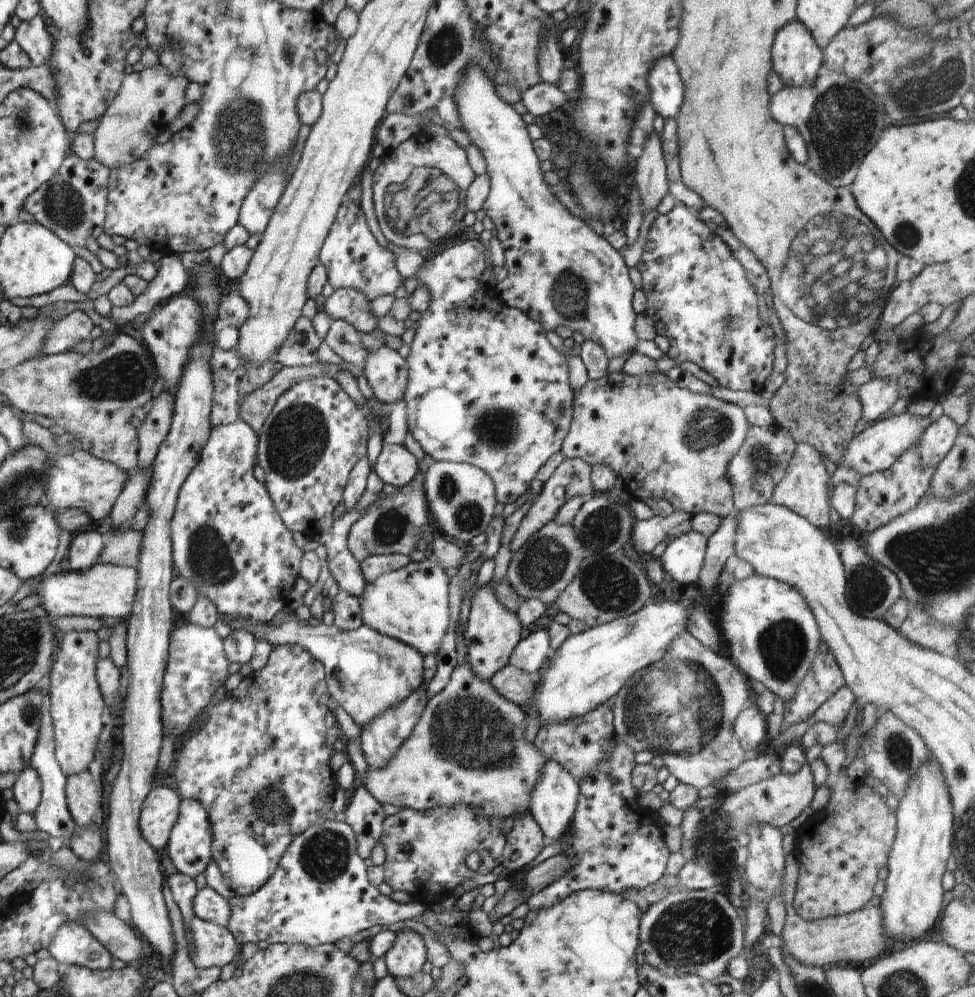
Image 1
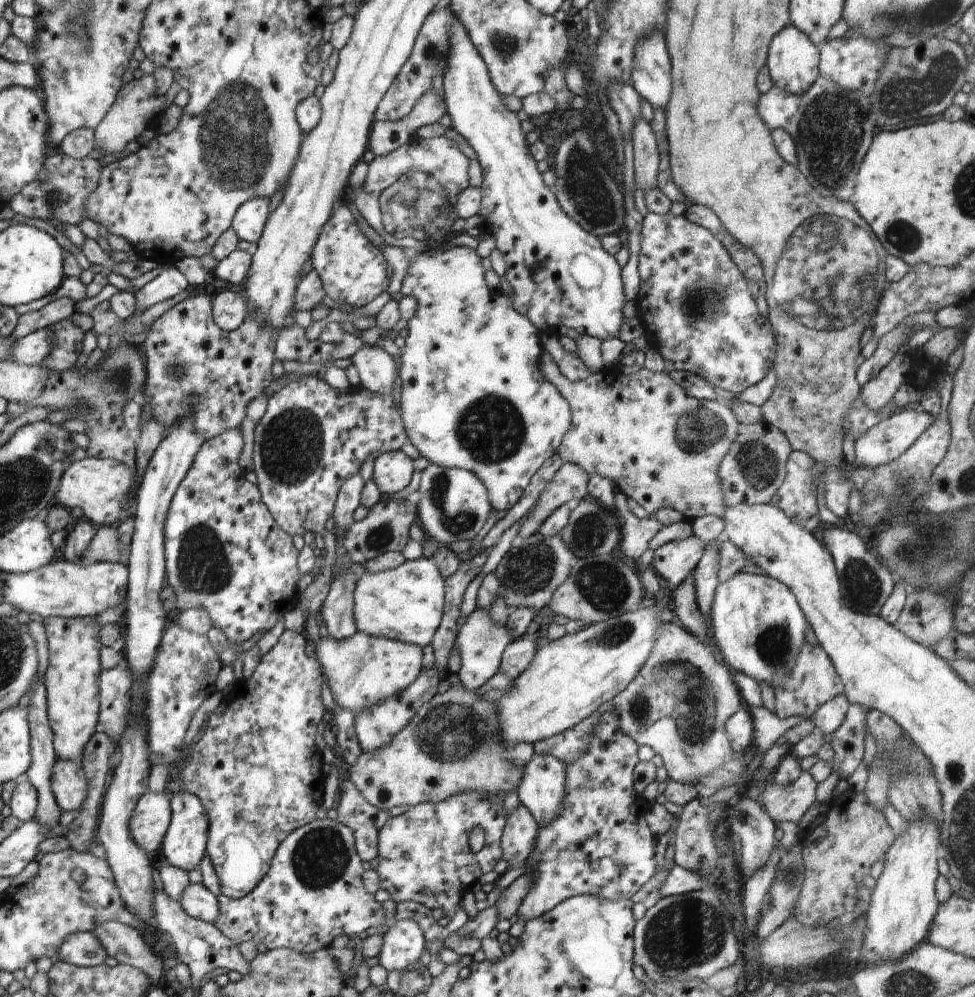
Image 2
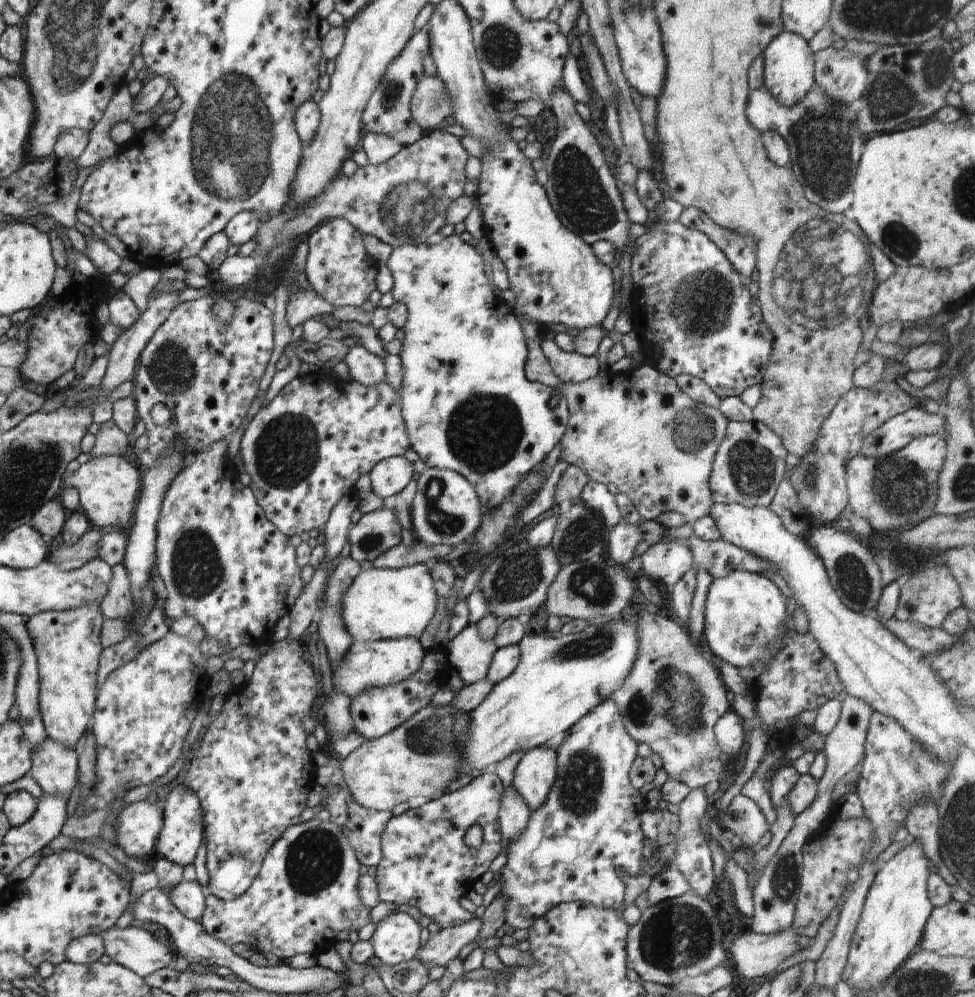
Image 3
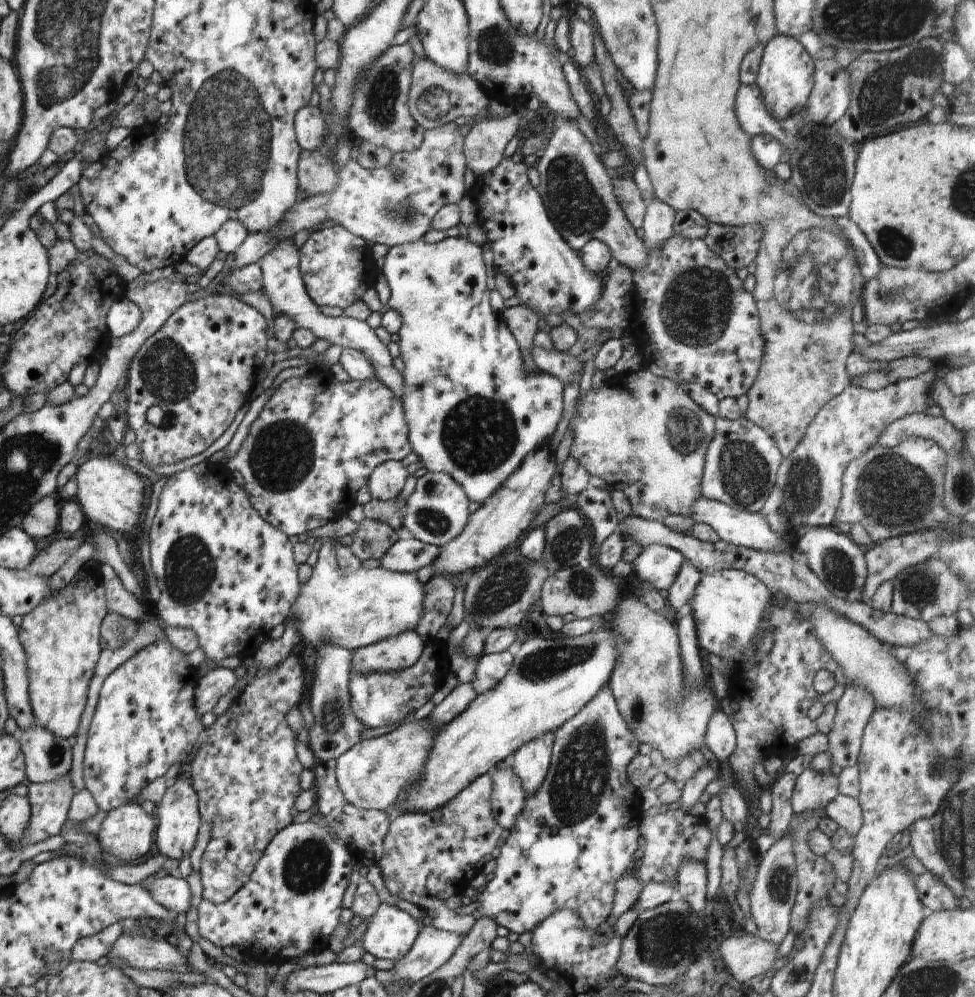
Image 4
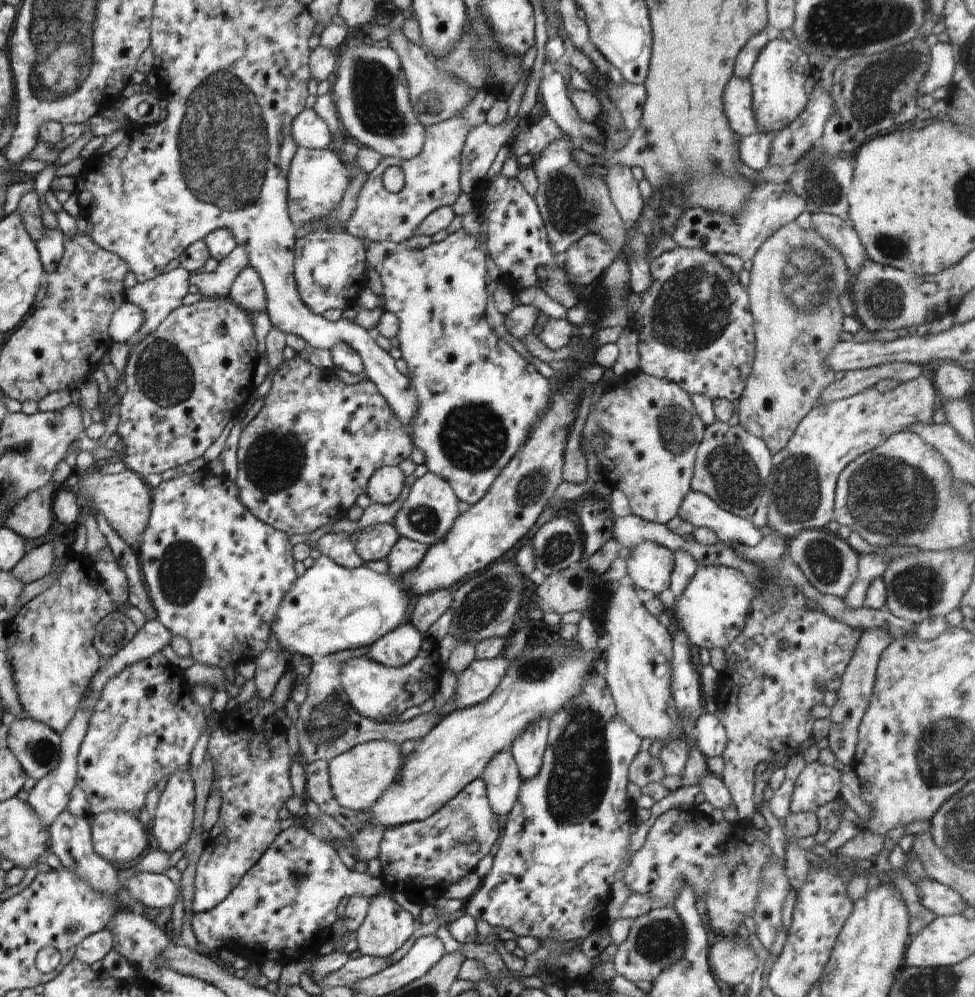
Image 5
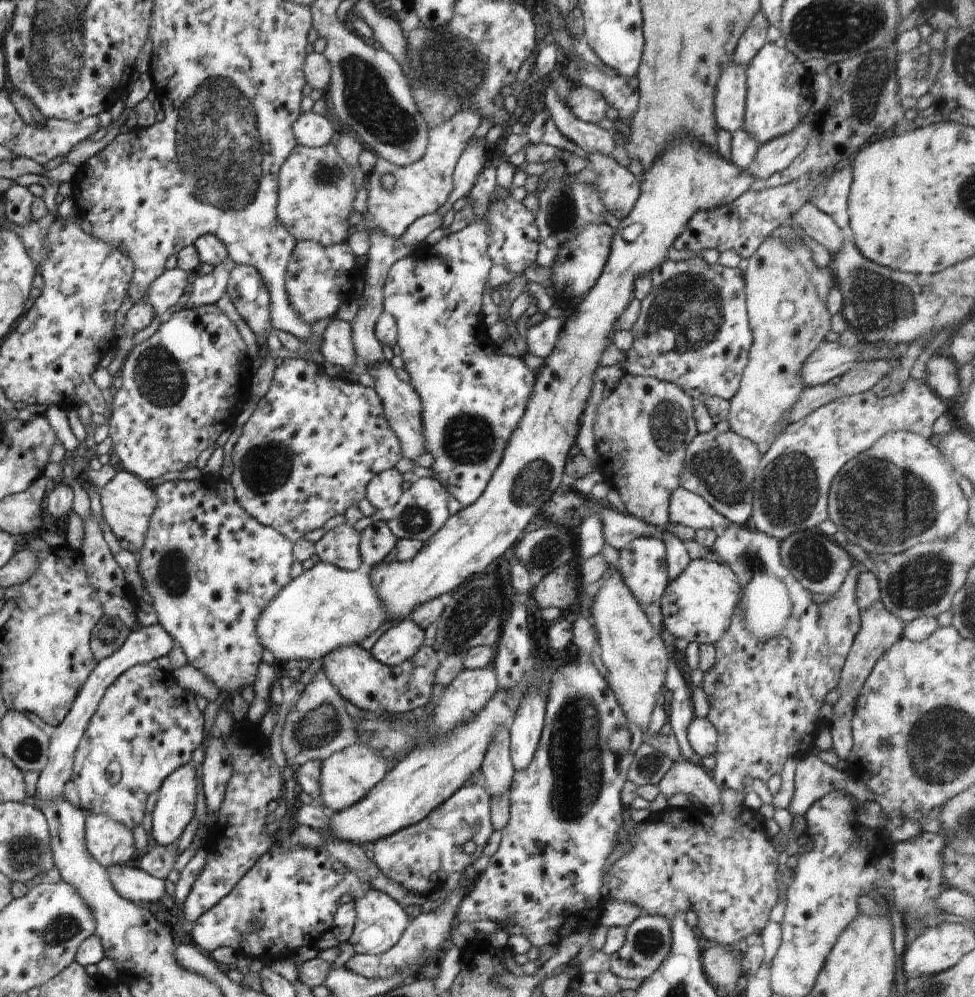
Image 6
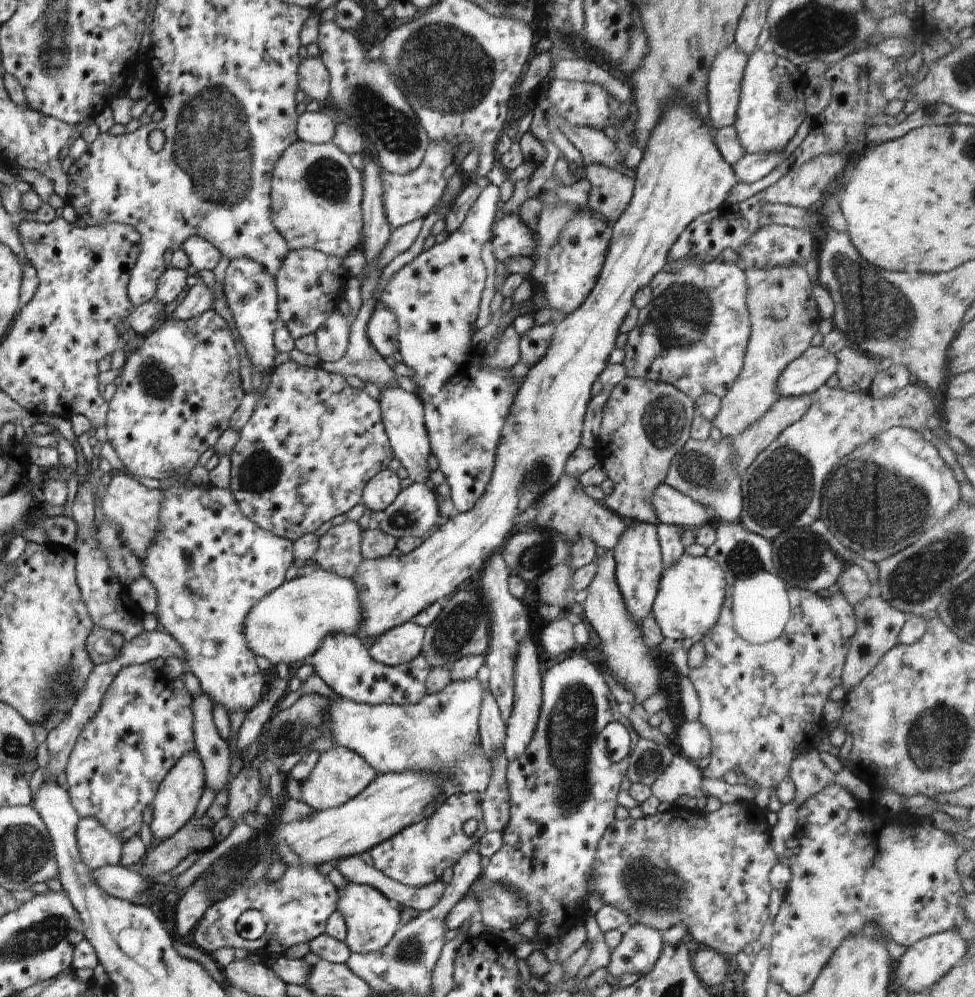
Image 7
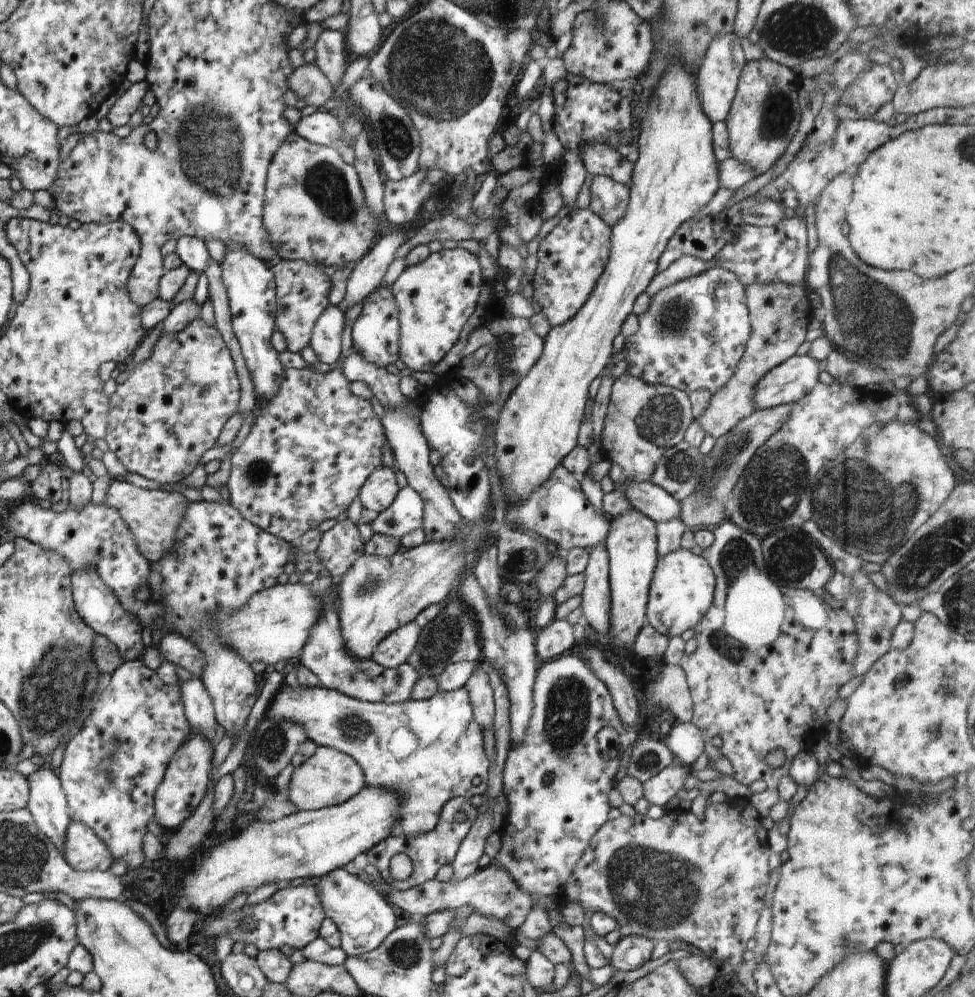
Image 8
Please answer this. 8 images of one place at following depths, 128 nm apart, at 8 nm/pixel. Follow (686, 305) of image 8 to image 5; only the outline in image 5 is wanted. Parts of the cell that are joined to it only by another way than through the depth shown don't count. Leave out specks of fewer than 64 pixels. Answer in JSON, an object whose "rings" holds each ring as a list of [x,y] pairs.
{"rings":[[[676,246],[674,250],[662,253],[656,258],[649,258],[648,260],[650,272],[653,275],[653,283],[650,288],[647,288],[644,292],[641,292],[640,308],[634,317],[634,326],[638,328],[638,352],[640,354],[640,363],[637,370],[642,371],[644,374],[658,377],[659,379],[666,379],[678,384],[682,390],[685,390],[688,394],[699,394],[714,399],[726,399],[735,403],[742,396],[746,381],[750,376],[750,371],[753,365],[755,355],[755,330],[754,319],[749,307],[749,294],[740,285],[738,275],[733,273],[730,268],[716,256],[708,254],[705,250],[699,248],[685,249]]]}

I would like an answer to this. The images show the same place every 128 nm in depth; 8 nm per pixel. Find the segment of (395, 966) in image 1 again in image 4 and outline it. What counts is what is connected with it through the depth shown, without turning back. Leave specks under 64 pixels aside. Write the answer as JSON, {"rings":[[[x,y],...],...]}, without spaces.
{"rings":[[[380,903],[361,937],[363,949],[374,958],[401,960],[413,947],[420,929],[408,912]]]}

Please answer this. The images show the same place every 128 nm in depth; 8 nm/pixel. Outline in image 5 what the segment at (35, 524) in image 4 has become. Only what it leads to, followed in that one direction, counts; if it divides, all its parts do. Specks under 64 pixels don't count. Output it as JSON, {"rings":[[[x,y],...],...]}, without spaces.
{"rings":[[[49,483],[46,487],[26,495],[24,500],[14,506],[4,527],[12,529],[20,536],[24,535],[28,540],[44,536],[54,519],[52,502],[54,486],[54,483]]]}

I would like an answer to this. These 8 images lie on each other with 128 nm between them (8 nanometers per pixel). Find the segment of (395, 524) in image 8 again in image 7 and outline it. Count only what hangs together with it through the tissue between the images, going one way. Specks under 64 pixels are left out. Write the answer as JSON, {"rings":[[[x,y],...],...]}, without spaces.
{"rings":[[[424,482],[410,484],[398,494],[388,508],[378,511],[376,518],[378,522],[374,526],[379,527],[382,532],[396,540],[404,537],[424,539],[437,527],[440,518],[437,492],[428,488]]]}

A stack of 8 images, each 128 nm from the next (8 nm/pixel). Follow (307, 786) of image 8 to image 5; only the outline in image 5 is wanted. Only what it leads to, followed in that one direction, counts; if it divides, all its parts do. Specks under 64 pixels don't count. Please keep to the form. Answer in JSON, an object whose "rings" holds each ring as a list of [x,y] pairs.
{"rings":[[[388,741],[360,743],[350,748],[349,751],[335,756],[328,763],[330,786],[335,801],[340,806],[356,812],[368,810],[368,807],[372,807],[380,798],[380,795],[383,795],[383,792],[394,782],[396,770],[402,761],[404,762],[405,758],[404,760],[400,758],[400,745]]]}

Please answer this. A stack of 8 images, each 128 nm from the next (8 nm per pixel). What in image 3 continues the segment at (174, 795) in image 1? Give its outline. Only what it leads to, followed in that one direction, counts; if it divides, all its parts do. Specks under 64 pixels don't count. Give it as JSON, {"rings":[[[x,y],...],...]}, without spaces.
{"rings":[[[147,801],[124,806],[117,814],[115,844],[130,858],[144,858],[152,853],[163,827],[163,812]]]}

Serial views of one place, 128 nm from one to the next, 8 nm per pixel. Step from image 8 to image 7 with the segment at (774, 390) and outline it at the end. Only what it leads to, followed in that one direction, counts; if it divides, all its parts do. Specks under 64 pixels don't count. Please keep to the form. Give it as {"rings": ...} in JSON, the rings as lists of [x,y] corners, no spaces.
{"rings":[[[810,346],[790,362],[778,378],[778,396],[801,396],[818,391],[836,374],[838,358],[823,346]]]}

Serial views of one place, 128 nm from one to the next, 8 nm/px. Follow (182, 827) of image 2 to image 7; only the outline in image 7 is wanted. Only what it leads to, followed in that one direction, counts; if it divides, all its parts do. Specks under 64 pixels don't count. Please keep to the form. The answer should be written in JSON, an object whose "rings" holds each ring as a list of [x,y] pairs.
{"rings":[[[194,750],[182,756],[177,764],[168,772],[162,780],[158,792],[152,804],[154,819],[150,824],[151,834],[155,838],[166,838],[173,836],[182,826],[185,826],[196,813],[196,808],[205,790],[204,768],[202,762]]]}

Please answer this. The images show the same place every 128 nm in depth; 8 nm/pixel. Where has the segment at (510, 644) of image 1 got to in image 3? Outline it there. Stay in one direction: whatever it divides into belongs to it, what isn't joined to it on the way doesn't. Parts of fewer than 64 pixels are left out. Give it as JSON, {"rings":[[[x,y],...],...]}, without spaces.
{"rings":[[[468,624],[448,642],[446,650],[453,669],[468,686],[486,679],[492,655],[498,648],[493,640],[487,641],[480,636],[477,624]]]}

